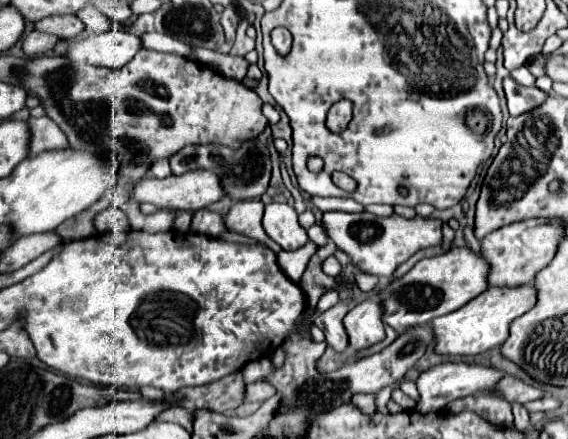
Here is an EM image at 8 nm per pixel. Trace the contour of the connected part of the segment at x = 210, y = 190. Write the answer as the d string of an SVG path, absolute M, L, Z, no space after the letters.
M190 171L184 175L170 175L166 179L146 177L134 187L132 195L138 203L152 203L160 209L174 207L174 209L198 211L198 209L206 209L208 205L220 201L224 197L224 189L220 187L220 179L216 179L216 175L212 175L212 171Z

